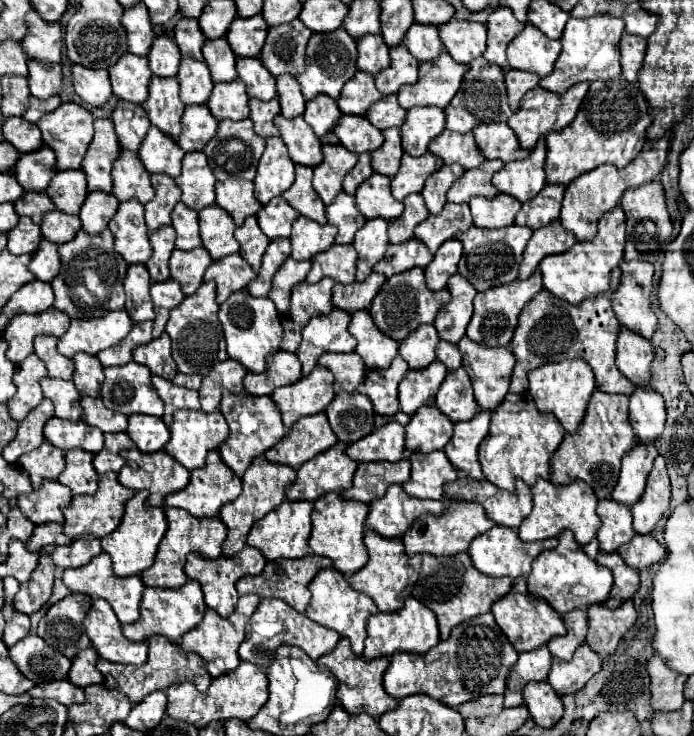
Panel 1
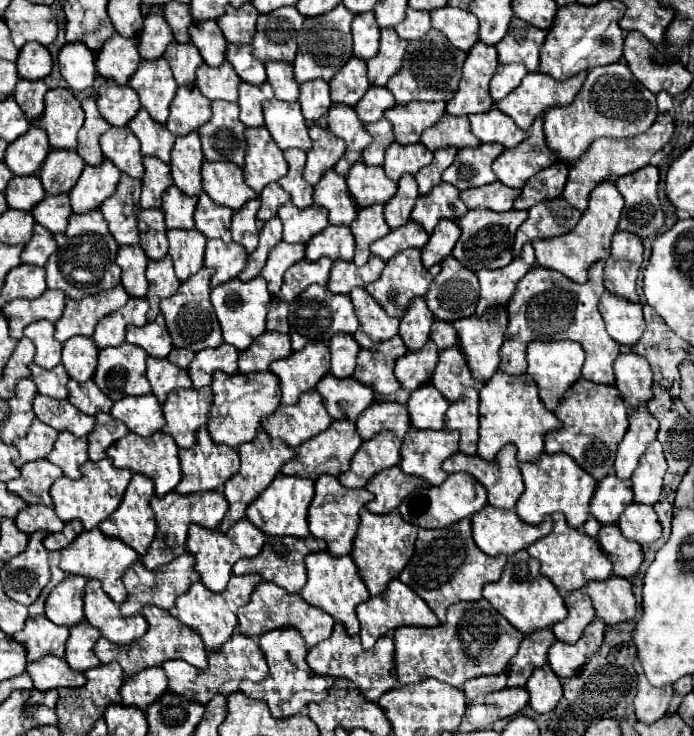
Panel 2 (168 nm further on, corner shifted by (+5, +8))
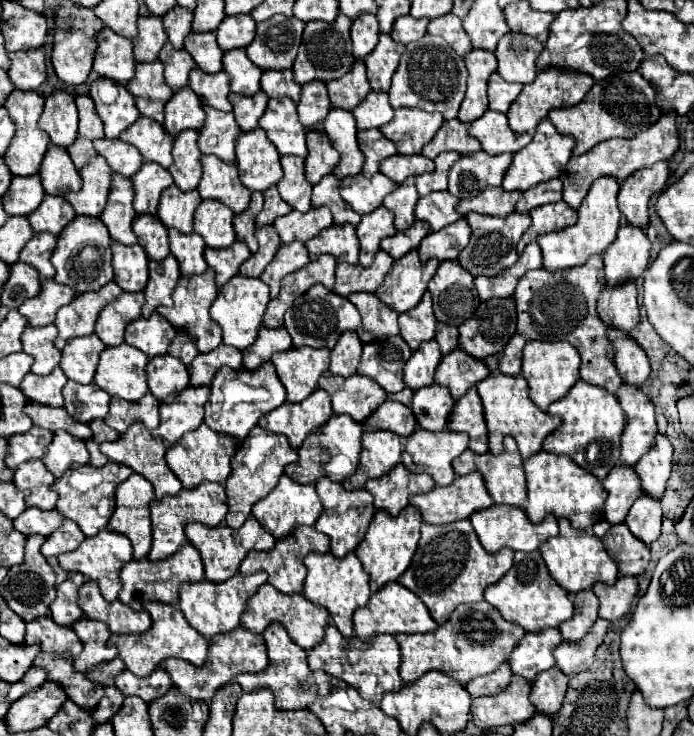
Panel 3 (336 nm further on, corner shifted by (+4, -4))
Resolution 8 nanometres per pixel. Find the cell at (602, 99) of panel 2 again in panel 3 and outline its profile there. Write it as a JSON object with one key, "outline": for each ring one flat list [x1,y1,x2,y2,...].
{"outline":[[622,72,618,76,604,78,590,88,590,92,570,108,558,108,548,114,550,122,556,126,560,134,574,136,576,148,572,150,574,156,588,152,592,146,610,140,610,138,630,138,638,132,646,130,660,118,660,110,656,106,656,90,640,72]]}

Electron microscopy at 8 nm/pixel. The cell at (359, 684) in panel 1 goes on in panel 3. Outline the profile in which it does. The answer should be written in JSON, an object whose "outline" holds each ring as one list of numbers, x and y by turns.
{"outline":[[328,626,324,640,316,648,310,650,308,664,312,670,322,670,328,676,344,680,348,686,356,688,362,698,378,704,384,694,400,692,400,688,404,686,404,682,400,680,400,674,398,674,400,646,396,644,394,636,388,636,388,634,376,636,376,642,371,643,372,641,362,642,357,637,347,640,338,632,336,626]]}

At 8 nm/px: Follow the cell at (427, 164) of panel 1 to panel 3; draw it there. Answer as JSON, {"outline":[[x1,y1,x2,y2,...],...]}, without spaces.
{"outline":[[390,156,384,160,384,164,380,164,380,172,386,174,390,180,394,180,396,184,402,184,408,176,418,176,418,174,426,174,432,172,434,162,430,158,424,156]]}

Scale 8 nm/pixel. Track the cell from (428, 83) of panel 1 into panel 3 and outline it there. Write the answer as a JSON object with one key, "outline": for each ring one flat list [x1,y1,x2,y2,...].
{"outline":[[426,34,422,40,416,40,406,46,400,58,400,66,392,76,390,86,390,104,392,108,418,108,426,112,440,112,444,120,452,120,458,116,460,102,466,92,466,64,464,58,458,56,452,46,440,38]]}

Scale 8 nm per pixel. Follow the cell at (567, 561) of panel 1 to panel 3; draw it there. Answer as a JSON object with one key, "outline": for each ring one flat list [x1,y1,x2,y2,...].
{"outline":[[558,518,558,526,560,526,558,536,546,540,540,546,546,568,550,576,556,580,556,584,560,584,568,594,576,594,580,590,590,588,594,582,614,584,618,580,618,566,604,550,600,538,596,538,594,534,590,536,586,530,574,530,566,518]]}

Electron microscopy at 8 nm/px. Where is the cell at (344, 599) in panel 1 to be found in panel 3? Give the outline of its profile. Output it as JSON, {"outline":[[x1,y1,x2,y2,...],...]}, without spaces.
{"outline":[[330,552,326,554,308,554,304,558,304,566,308,568,308,576,304,582,304,596,308,602,318,604,322,608,326,608,334,620,334,626,346,636,352,638,354,636,354,626,352,626,352,614,368,604,372,592,370,592,370,580,368,574,364,572,364,566,360,564,360,560,356,558,354,552,350,552,346,558,336,560]]}

